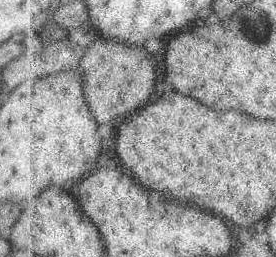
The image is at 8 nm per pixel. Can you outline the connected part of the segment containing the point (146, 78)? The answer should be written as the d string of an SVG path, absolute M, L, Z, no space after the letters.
M101 37L86 55L83 69L85 73L89 73L89 103L93 105L93 111L97 113L101 125L113 123L117 126L158 96L157 57L149 53L147 46Z

